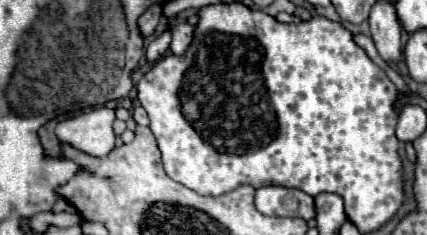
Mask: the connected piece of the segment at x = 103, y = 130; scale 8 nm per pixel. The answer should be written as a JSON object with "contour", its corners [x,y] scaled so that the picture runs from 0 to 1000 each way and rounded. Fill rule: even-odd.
{"contour":[[[222,455],[208,481],[194,472],[141,515],[129,540],[129,574],[143,609],[162,609],[176,634],[199,643],[218,668],[241,668],[269,634],[265,515],[265,464]]]}

